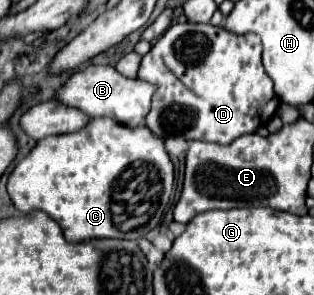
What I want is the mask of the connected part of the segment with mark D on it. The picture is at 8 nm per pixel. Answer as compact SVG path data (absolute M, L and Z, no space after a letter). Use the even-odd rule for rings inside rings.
M175 23L171 25L153 49L143 57L139 67L139 77L157 87L153 95L153 105L147 115L145 125L157 137L181 135L185 139L211 141L227 145L241 135L255 133L259 127L267 125L269 119L279 109L279 99L275 99L273 83L261 63L261 43L259 35L235 35L223 27L211 23Z

